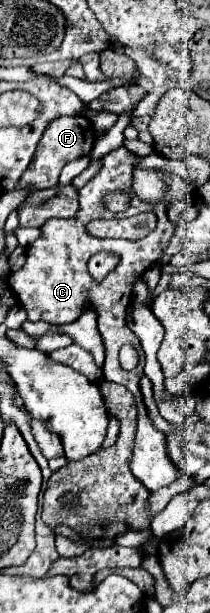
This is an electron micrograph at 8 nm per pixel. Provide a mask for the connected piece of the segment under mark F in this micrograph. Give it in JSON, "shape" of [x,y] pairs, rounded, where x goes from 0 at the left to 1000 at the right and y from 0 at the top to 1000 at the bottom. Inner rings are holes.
{"shape":[[[300,188],[300,191],[252,194],[214,207],[205,223],[195,223],[195,230],[176,237],[176,246],[157,253],[157,263],[138,266],[129,279],[100,289],[100,305],[129,305],[129,302],[148,302],[157,308],[262,305],[290,276],[329,263],[414,253],[443,243],[443,233],[452,233],[452,217],[443,217],[443,207],[433,207],[433,201],[424,201],[424,194],[405,188]]]}

